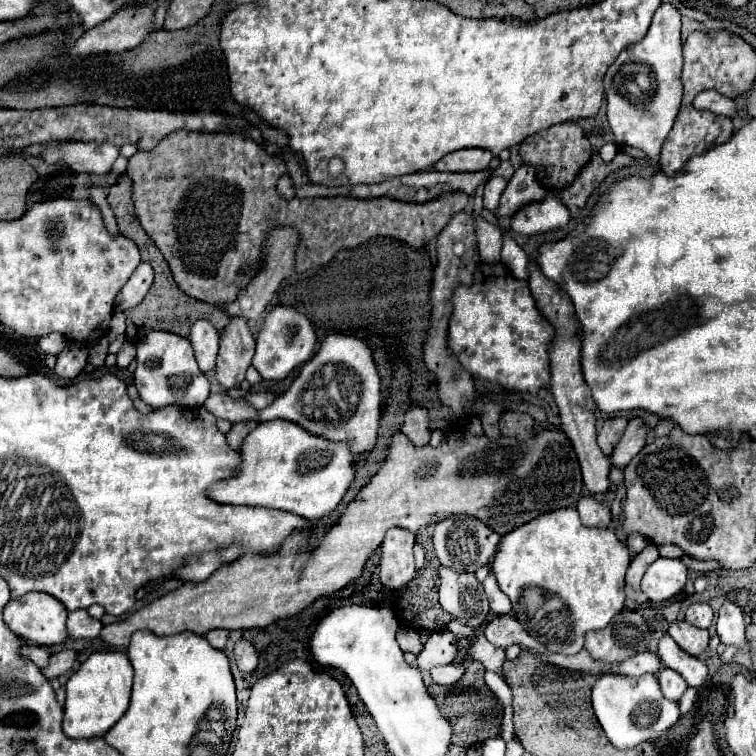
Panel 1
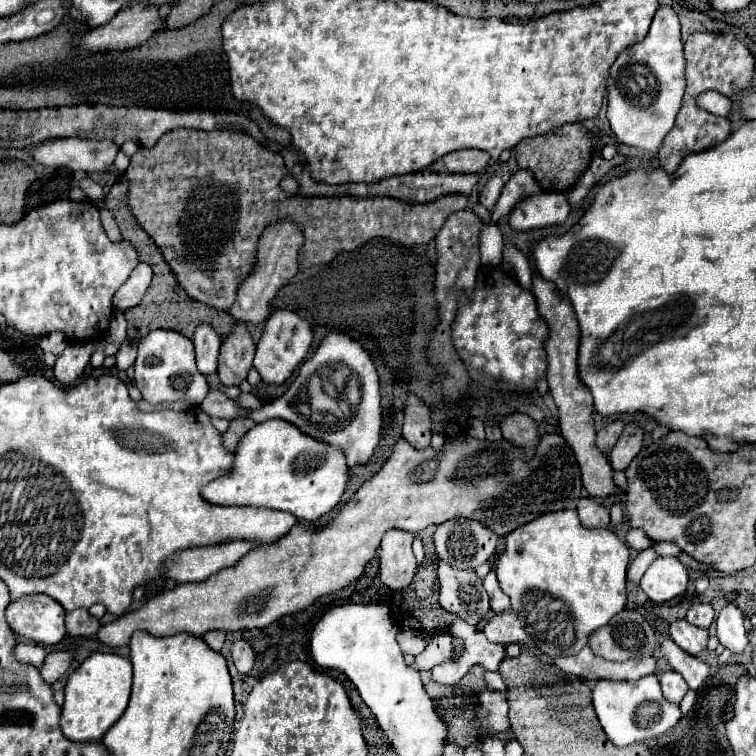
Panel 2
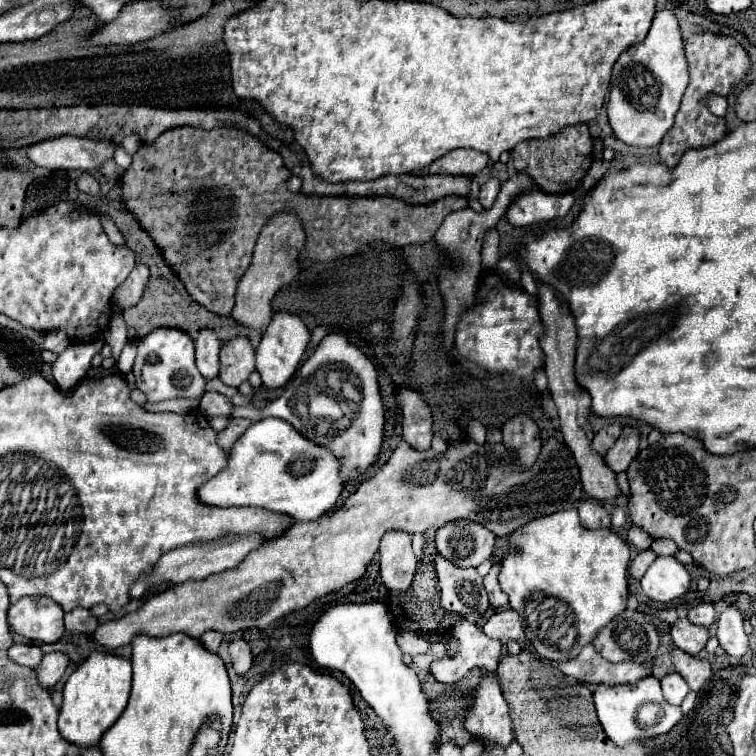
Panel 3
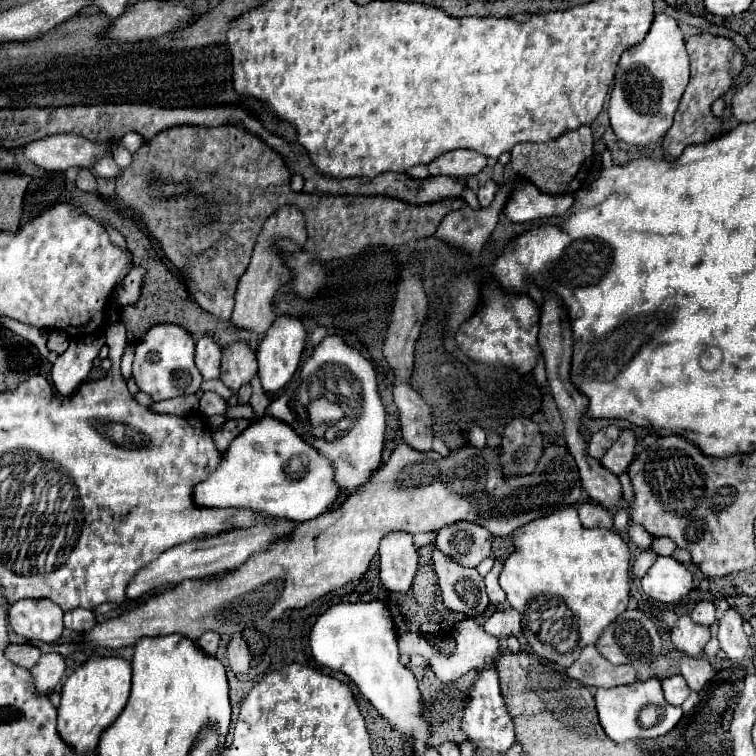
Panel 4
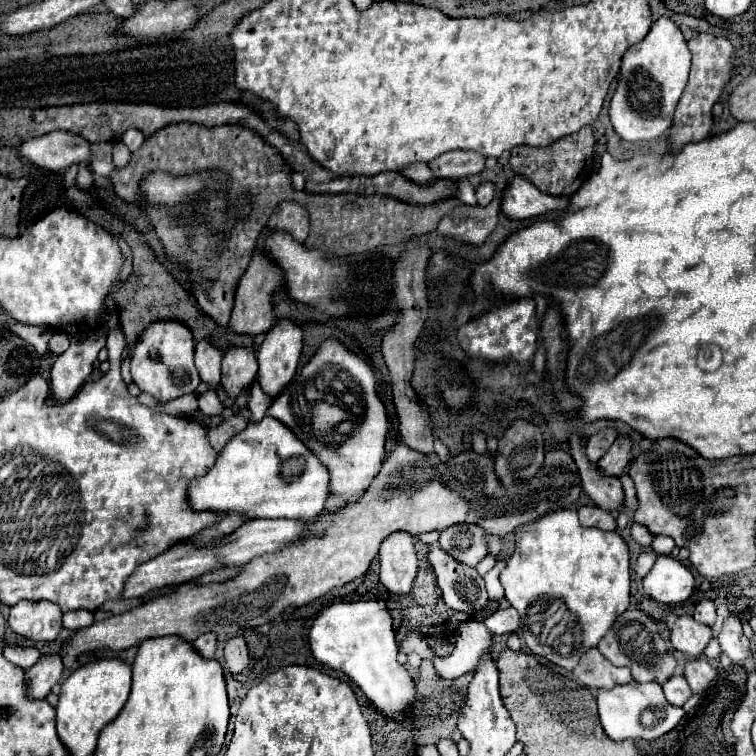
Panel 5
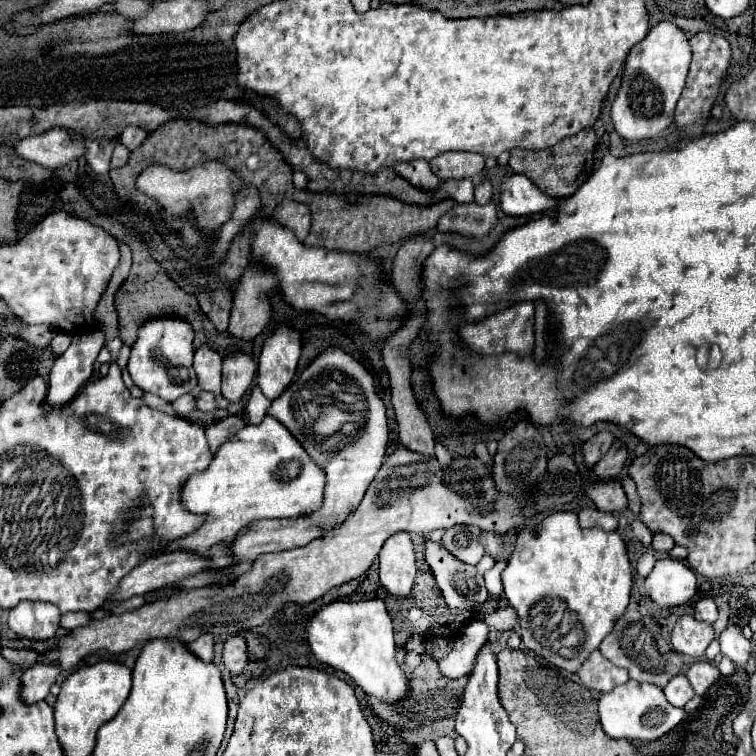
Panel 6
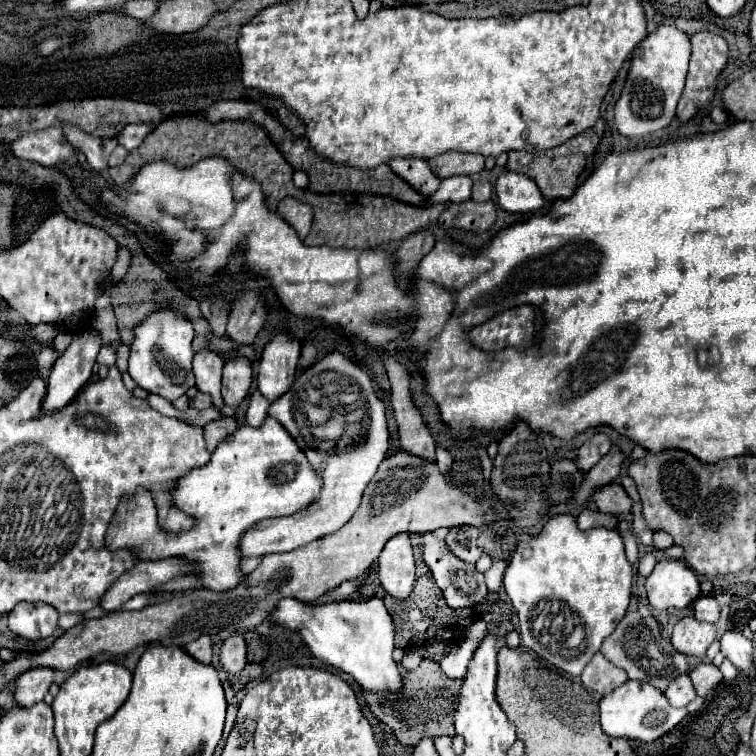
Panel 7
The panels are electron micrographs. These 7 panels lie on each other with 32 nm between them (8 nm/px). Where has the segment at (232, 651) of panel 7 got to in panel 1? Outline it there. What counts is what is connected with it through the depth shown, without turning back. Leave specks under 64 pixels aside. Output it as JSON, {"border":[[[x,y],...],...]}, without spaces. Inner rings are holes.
{"border":[[[238,640],[234,644],[234,658],[236,658],[240,672],[252,672],[258,666],[256,648],[248,640]]]}

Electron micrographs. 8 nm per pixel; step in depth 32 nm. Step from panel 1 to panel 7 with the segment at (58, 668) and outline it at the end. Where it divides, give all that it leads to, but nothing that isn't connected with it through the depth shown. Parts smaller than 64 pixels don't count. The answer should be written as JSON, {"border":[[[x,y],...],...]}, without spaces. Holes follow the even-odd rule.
{"border":[[[32,668],[20,674],[14,684],[14,704],[20,708],[32,708],[46,696],[52,678],[54,678],[52,668]]]}

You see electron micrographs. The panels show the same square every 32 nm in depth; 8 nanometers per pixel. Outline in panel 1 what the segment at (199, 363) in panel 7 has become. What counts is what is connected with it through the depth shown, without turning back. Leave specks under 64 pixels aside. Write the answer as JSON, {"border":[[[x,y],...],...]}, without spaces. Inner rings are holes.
{"border":[[[198,320],[192,326],[188,340],[192,342],[198,368],[202,372],[214,370],[216,368],[216,356],[218,356],[218,342],[220,342],[216,328],[208,320]]]}

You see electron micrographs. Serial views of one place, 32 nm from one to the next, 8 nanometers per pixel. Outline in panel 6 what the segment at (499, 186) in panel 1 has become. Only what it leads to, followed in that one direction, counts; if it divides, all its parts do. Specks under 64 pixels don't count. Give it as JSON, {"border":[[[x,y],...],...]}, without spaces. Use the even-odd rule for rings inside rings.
{"border":[[[488,180],[480,182],[476,188],[474,188],[474,200],[478,204],[488,204],[492,198],[492,184]]]}

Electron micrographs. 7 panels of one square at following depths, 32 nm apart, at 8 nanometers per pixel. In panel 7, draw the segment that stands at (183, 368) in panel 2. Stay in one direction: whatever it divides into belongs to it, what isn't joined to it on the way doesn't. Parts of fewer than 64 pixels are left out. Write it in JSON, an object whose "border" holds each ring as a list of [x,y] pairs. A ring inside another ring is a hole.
{"border":[[[154,312],[148,320],[144,320],[144,324],[136,326],[130,346],[132,354],[128,374],[140,388],[164,396],[166,400],[186,394],[194,386],[192,338],[194,328],[186,316],[180,316],[180,312]]]}

